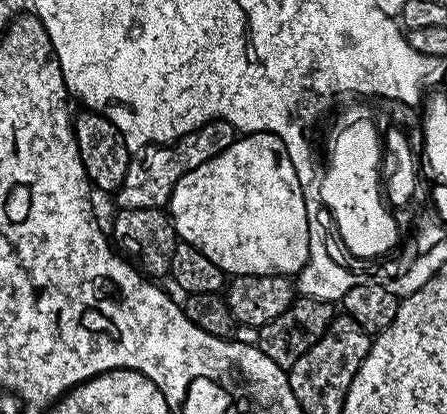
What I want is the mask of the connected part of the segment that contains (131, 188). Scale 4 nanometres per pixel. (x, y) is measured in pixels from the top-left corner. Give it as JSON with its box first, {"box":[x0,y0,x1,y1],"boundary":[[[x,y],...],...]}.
{"box":[117,127,212,209],"boundary":[[[203,127],[186,133],[180,139],[169,143],[158,143],[153,147],[139,148],[131,156],[128,163],[128,175],[124,175],[124,183],[117,191],[117,208],[162,209],[169,206],[170,196],[176,183],[180,183],[180,179],[184,179],[188,171],[200,167],[200,163],[208,163],[208,159],[212,156],[210,131],[209,128]]]}

